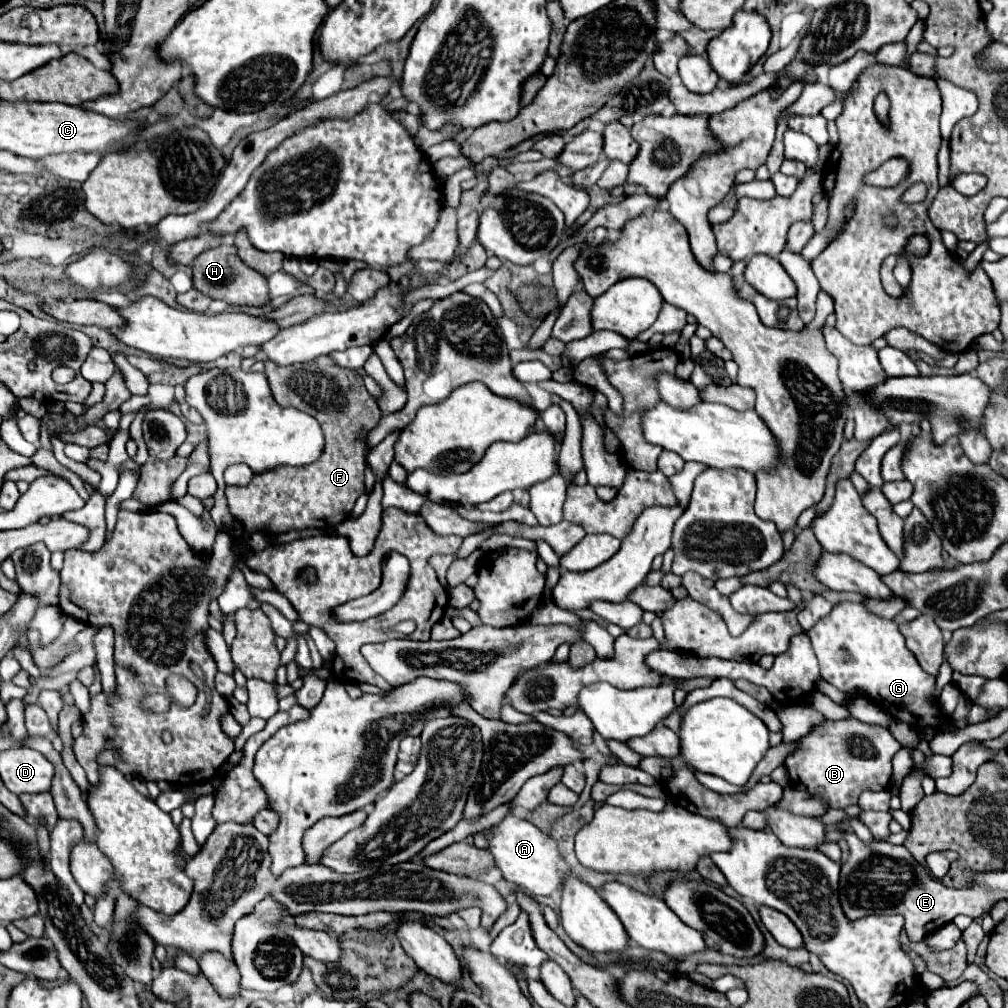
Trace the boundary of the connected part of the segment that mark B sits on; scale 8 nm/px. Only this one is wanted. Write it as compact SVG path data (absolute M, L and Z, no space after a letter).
M859 719L825 721L813 733L809 733L809 735L805 735L805 737L799 739L799 751L793 753L791 757L787 757L785 767L789 771L789 777L791 777L793 787L803 789L809 795L827 799L829 807L833 807L833 809L845 809L847 805L855 805L857 803L857 797L863 791L867 791L867 789L871 789L871 791L883 791L883 789L889 787L891 773L893 773L891 759L893 759L893 755L899 749L901 749L901 743L885 727L861 723Z

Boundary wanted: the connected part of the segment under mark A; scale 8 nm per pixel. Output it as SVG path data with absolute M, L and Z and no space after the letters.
M509 813L499 825L485 831L485 835L489 837L489 851L495 857L495 865L503 873L503 879L517 883L533 895L553 895L561 889L565 875L571 873L559 857L557 843L541 833L533 823L519 819L513 813Z

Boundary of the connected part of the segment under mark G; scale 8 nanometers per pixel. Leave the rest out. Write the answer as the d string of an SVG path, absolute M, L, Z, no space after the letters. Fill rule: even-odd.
M837 603L807 635L817 655L821 677L839 691L861 689L867 697L887 707L895 719L919 731L937 729L947 721L933 701L935 677L919 667L915 655L905 647L905 637L899 633L895 621L877 617L861 603Z

